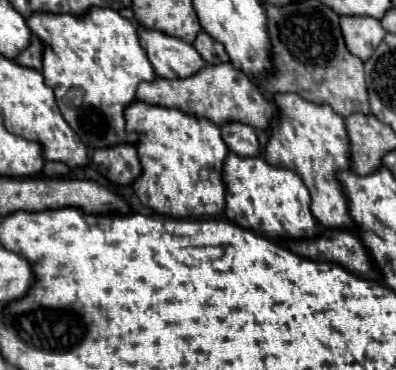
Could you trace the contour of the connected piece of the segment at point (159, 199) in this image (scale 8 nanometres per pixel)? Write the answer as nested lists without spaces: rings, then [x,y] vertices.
[[[144,102],[126,108],[126,122],[138,134],[136,150],[144,168],[132,188],[146,208],[174,218],[218,216],[224,212],[224,160],[230,150],[216,124]]]

